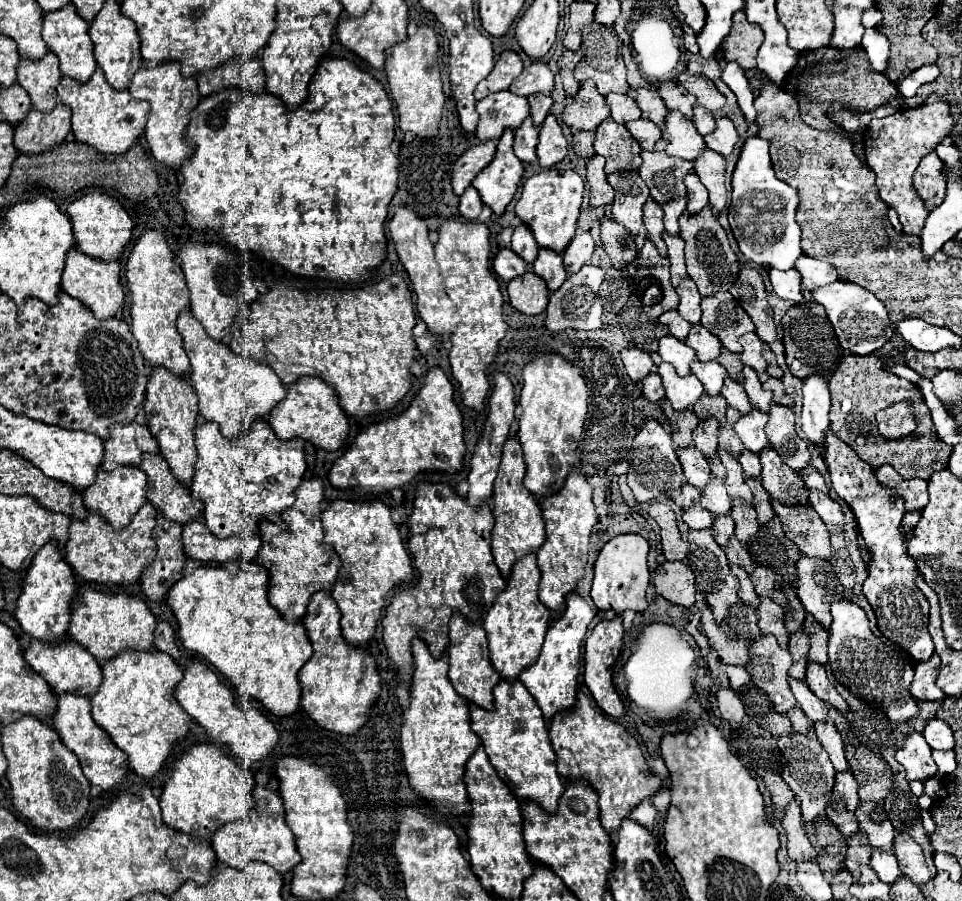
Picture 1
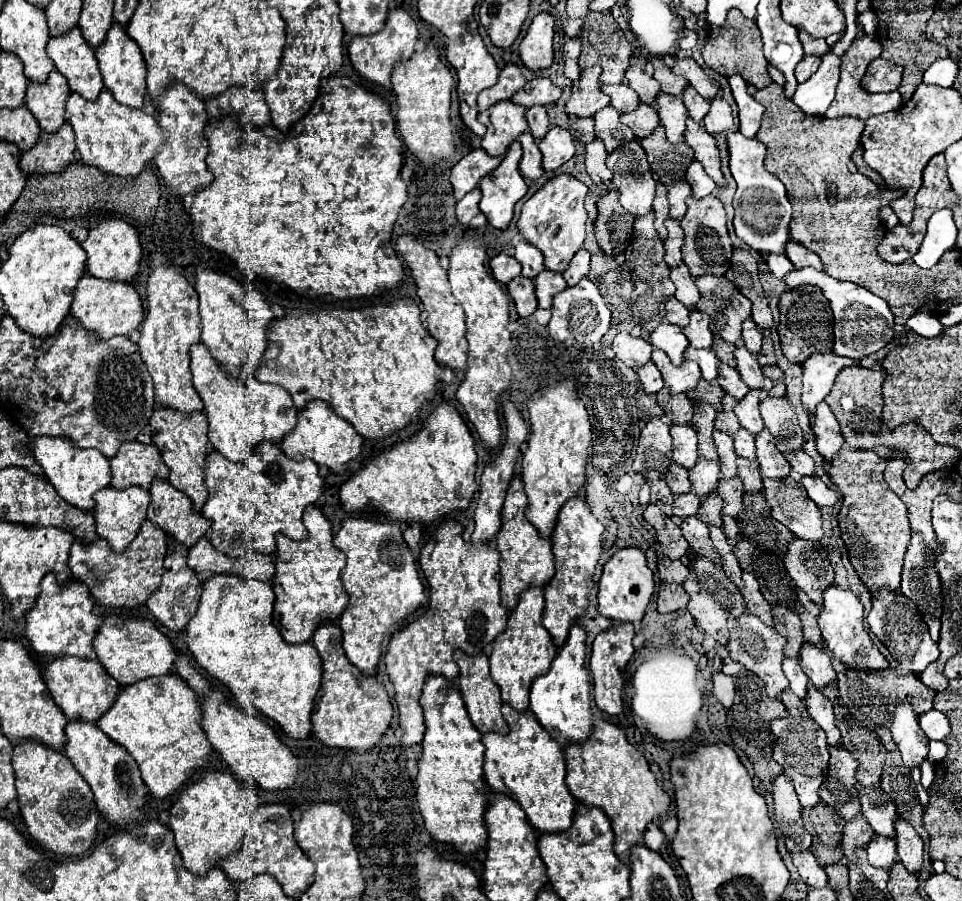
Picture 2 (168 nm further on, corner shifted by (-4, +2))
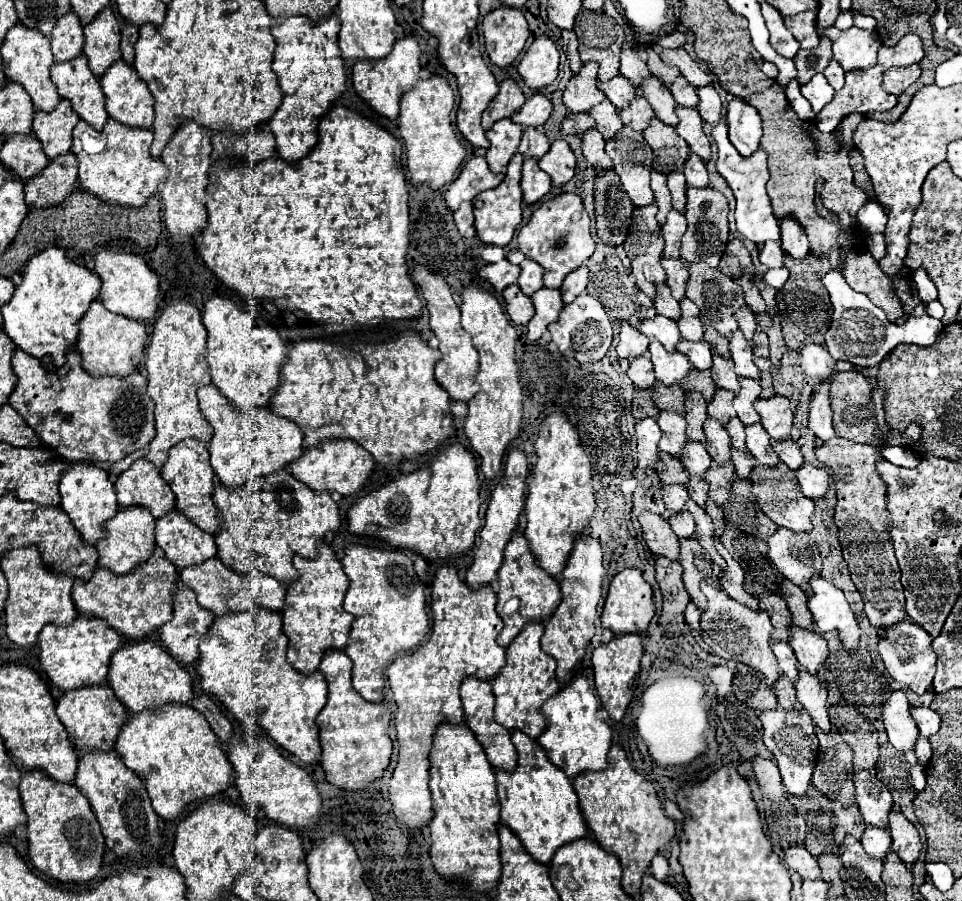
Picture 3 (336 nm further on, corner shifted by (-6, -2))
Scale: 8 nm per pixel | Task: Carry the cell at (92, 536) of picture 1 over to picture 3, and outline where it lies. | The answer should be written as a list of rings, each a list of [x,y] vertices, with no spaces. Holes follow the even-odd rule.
[[[156,546],[152,556],[128,574],[118,576],[104,566],[96,566],[92,580],[74,580],[72,598],[80,614],[100,616],[118,634],[132,640],[140,640],[172,618],[172,592],[176,586],[176,578],[176,566]]]

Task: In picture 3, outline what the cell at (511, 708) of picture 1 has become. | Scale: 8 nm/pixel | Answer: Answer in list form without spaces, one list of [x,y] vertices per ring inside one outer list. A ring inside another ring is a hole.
[[[512,730],[512,742],[518,750],[518,764],[510,770],[496,770],[498,800],[502,806],[500,824],[506,824],[526,846],[534,860],[548,864],[552,854],[576,838],[588,836],[588,826],[578,808],[578,796],[572,788],[572,780],[552,764],[546,750],[522,730]]]

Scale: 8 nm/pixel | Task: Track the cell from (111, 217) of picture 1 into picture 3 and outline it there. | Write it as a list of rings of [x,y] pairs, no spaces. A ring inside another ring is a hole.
[[[100,246],[98,252],[94,254],[94,268],[102,280],[100,298],[108,310],[112,310],[114,314],[124,314],[128,318],[138,318],[138,320],[148,320],[156,314],[160,304],[158,278],[146,266],[146,260],[142,256],[124,252],[122,248]]]

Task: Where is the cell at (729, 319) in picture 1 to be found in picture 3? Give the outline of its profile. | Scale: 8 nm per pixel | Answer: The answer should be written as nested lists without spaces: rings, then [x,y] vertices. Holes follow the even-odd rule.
[[[690,264],[690,280],[686,284],[686,296],[700,308],[700,318],[704,326],[710,326],[718,330],[722,336],[730,336],[738,330],[738,324],[734,320],[734,314],[746,306],[746,300],[742,296],[742,288],[728,276],[724,276],[720,270],[712,270],[706,264]]]

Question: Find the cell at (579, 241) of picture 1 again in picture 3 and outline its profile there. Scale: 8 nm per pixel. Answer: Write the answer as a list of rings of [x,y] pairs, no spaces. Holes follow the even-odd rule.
[[[580,266],[574,272],[570,272],[564,282],[562,282],[562,300],[564,304],[570,304],[576,296],[580,296],[586,290],[586,282],[588,282],[588,268]]]

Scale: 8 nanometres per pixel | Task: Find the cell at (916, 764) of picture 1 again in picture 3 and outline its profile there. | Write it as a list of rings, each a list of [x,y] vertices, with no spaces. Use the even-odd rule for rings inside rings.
[[[898,690],[888,698],[884,704],[884,726],[888,732],[890,744],[900,750],[902,754],[908,750],[914,750],[916,738],[918,738],[918,726],[914,718],[910,716],[910,704],[906,700],[906,694]]]

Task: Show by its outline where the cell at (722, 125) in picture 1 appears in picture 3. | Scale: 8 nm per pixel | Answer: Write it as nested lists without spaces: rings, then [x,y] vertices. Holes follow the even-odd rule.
[[[704,86],[698,90],[698,98],[700,98],[698,112],[702,120],[708,124],[718,124],[722,120],[722,102],[718,92],[712,86]]]

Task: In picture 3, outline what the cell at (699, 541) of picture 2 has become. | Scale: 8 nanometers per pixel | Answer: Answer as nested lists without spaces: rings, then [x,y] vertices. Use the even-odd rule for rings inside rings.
[[[678,512],[678,514],[672,514],[668,518],[672,530],[676,532],[676,536],[680,540],[686,540],[686,538],[696,538],[696,524],[694,524],[694,518],[690,512]]]

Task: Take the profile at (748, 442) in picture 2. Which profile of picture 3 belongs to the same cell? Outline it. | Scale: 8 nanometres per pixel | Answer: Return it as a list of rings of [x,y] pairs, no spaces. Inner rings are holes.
[[[732,418],[726,424],[726,430],[732,436],[732,446],[738,450],[746,450],[746,426],[738,418]]]

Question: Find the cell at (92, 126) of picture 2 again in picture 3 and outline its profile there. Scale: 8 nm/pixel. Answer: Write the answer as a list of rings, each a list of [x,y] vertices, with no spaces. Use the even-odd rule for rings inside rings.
[[[108,118],[104,128],[98,132],[80,120],[74,128],[72,150],[78,158],[78,180],[80,186],[98,196],[100,200],[112,200],[120,206],[144,206],[154,196],[168,176],[168,168],[162,158],[152,158],[150,144],[154,132],[150,128],[130,128],[114,118]]]

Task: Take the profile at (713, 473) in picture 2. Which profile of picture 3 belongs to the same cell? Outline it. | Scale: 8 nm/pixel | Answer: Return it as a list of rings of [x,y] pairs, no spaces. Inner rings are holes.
[[[688,442],[684,448],[684,456],[680,456],[684,468],[688,470],[690,476],[704,476],[708,472],[708,468],[712,466],[712,458],[706,452],[704,444],[696,444],[696,442]]]

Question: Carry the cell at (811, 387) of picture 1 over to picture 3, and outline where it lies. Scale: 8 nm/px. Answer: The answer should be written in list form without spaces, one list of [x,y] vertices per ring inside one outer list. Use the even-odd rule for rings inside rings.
[[[806,344],[806,348],[800,350],[800,360],[804,374],[814,382],[826,382],[836,372],[836,362],[830,358],[824,346]]]

